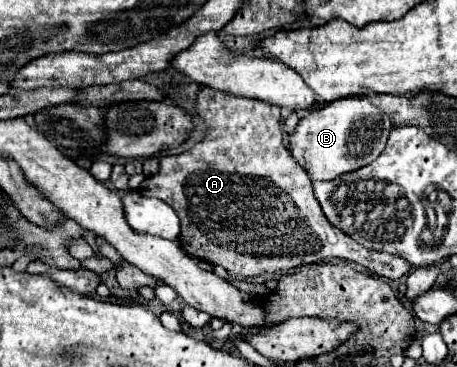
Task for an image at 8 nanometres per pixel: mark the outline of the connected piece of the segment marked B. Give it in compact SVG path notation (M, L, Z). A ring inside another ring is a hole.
M346 98L300 116L296 130L288 134L288 148L292 158L310 174L312 180L334 180L376 160L386 146L390 130L392 124L388 116L366 98Z

